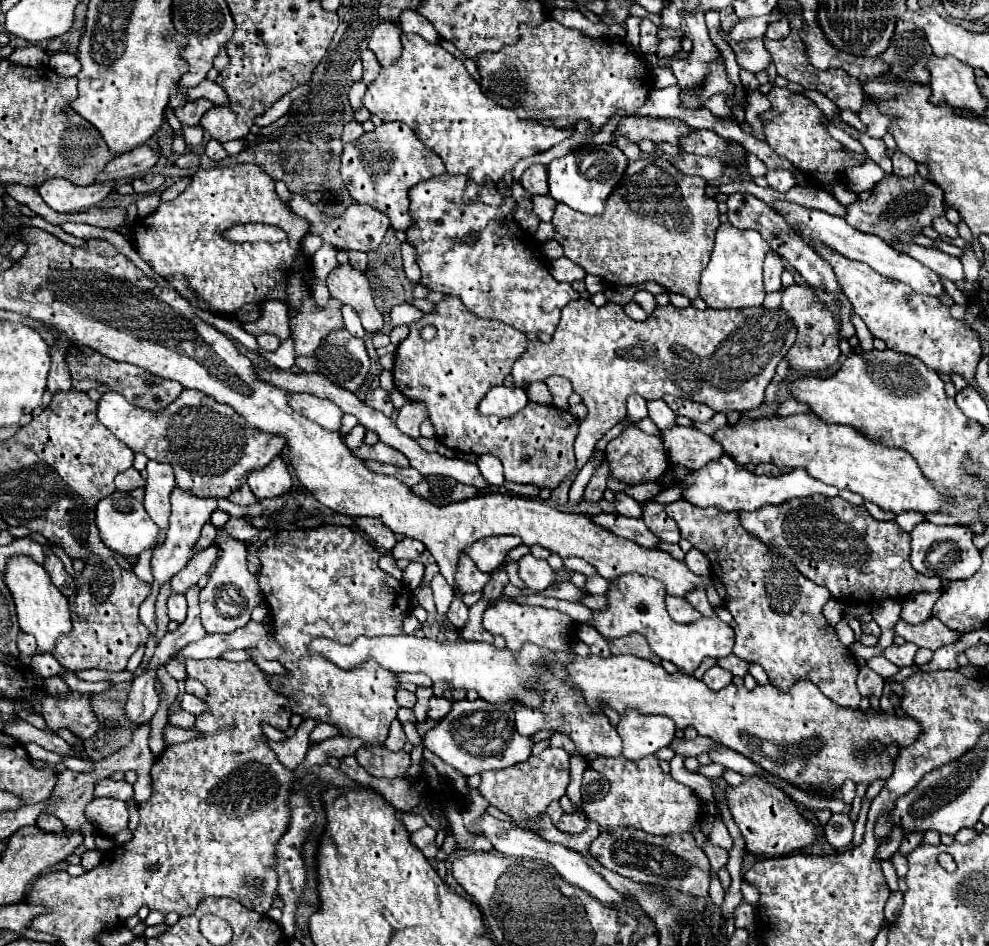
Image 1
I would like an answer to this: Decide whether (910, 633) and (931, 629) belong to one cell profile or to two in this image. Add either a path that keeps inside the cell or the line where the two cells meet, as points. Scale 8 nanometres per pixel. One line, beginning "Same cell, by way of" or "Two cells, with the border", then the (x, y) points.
Same cell, by way of (920, 632)

